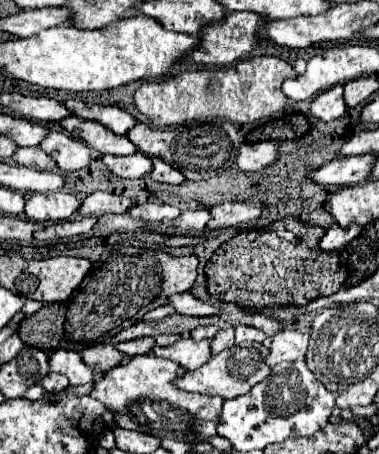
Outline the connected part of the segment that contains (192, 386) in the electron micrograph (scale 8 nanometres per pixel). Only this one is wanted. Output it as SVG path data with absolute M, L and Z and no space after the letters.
M262 343L234 345L234 347L214 355L202 367L198 367L194 371L186 371L182 377L178 377L174 381L174 385L178 389L190 391L190 393L200 393L200 395L208 395L208 397L218 395L222 399L234 399L238 395L248 393L256 383L260 383L264 377L270 375L270 367L264 363L266 355L268 355L268 347L264 347Z

